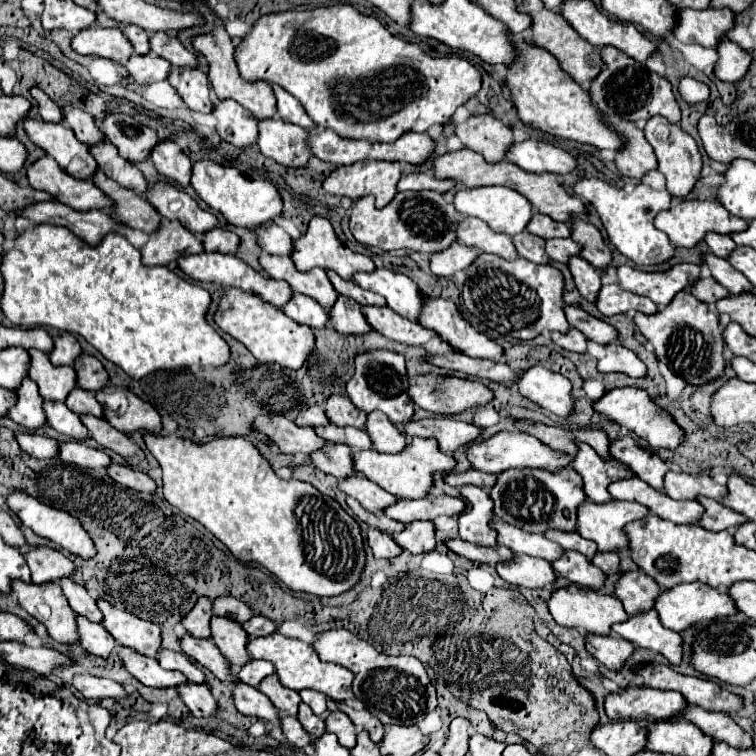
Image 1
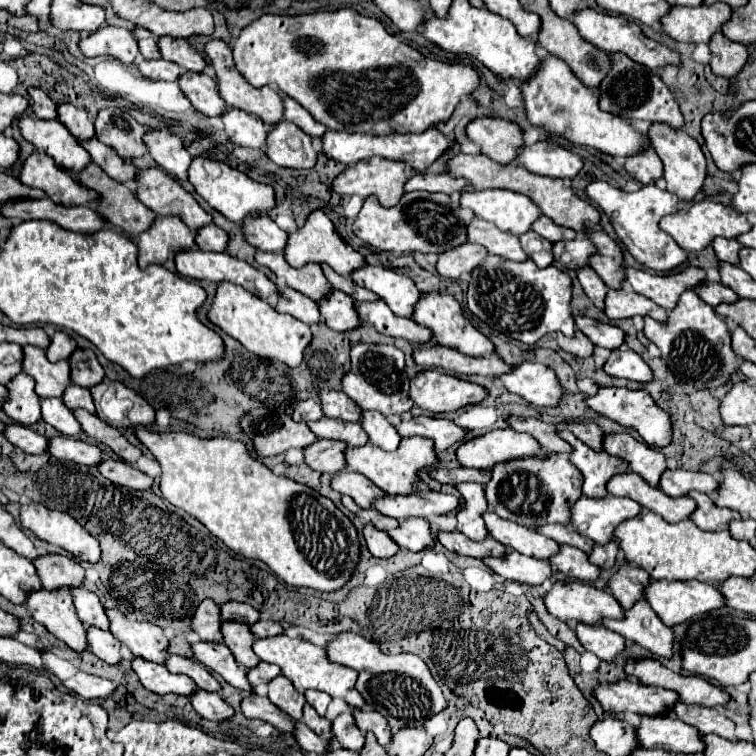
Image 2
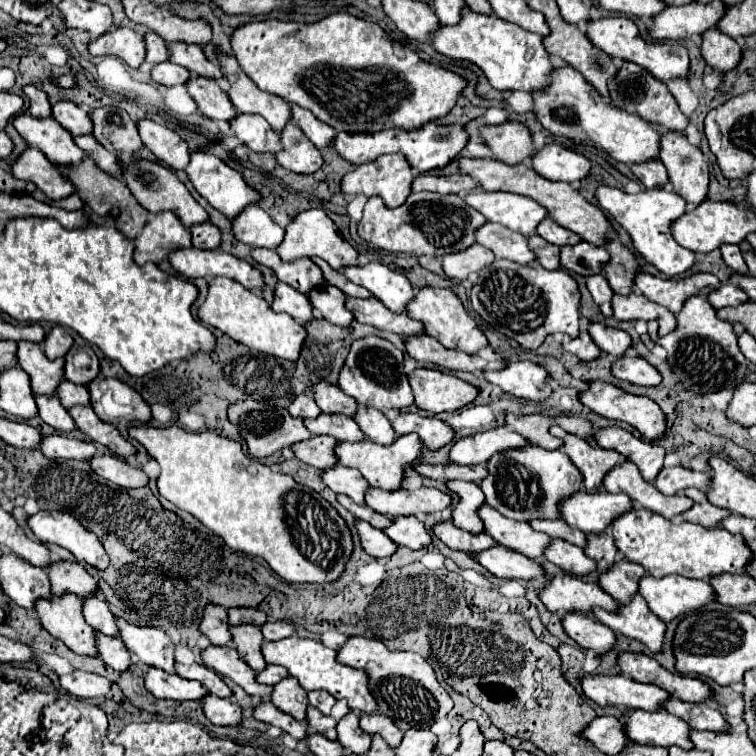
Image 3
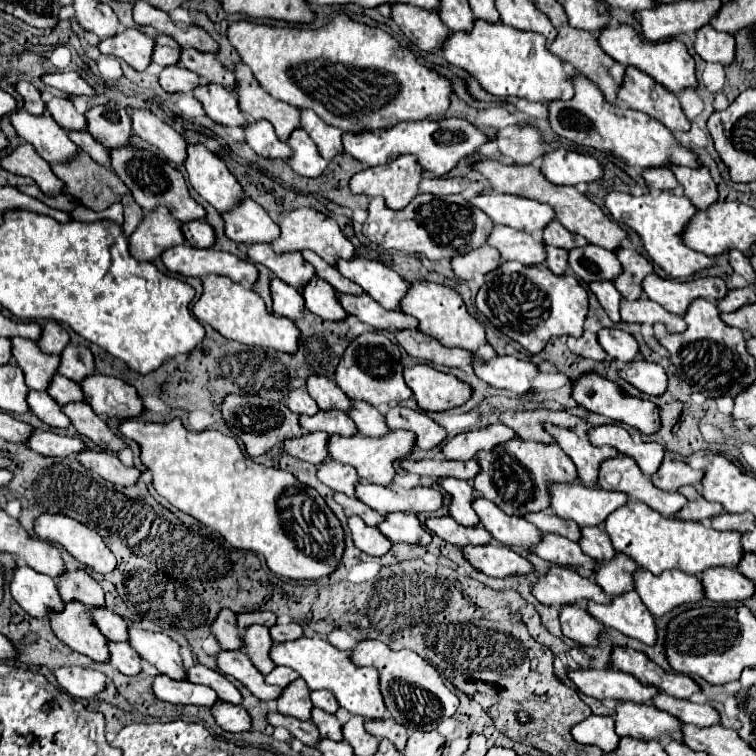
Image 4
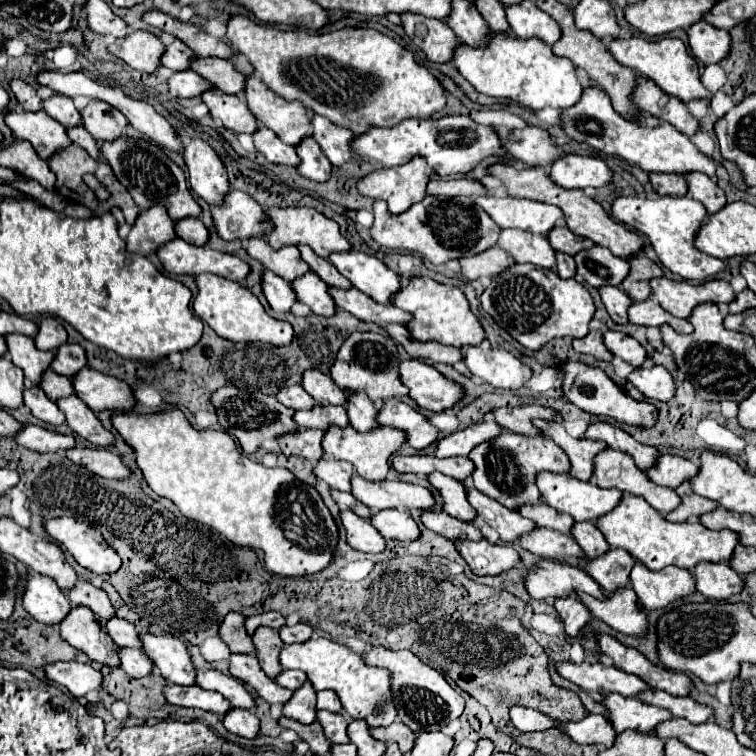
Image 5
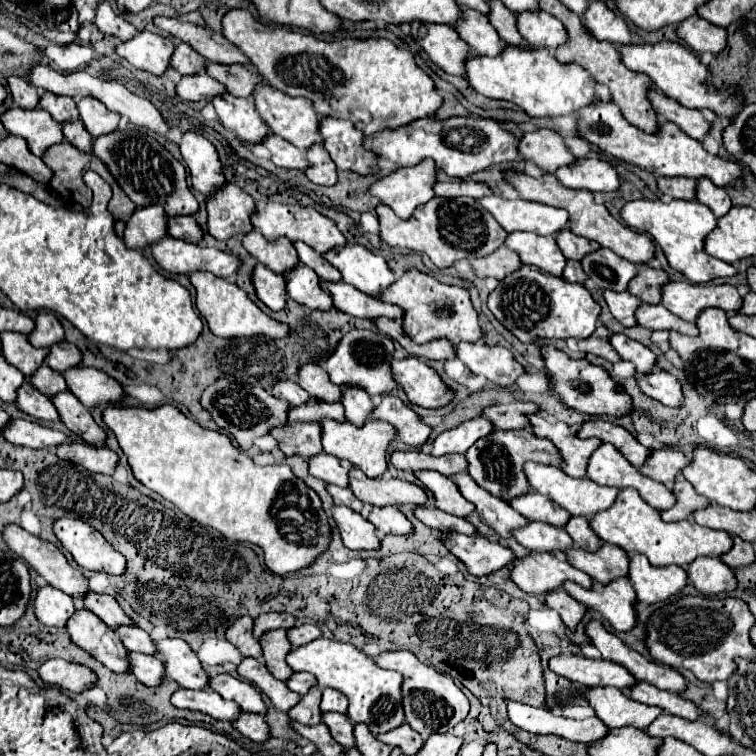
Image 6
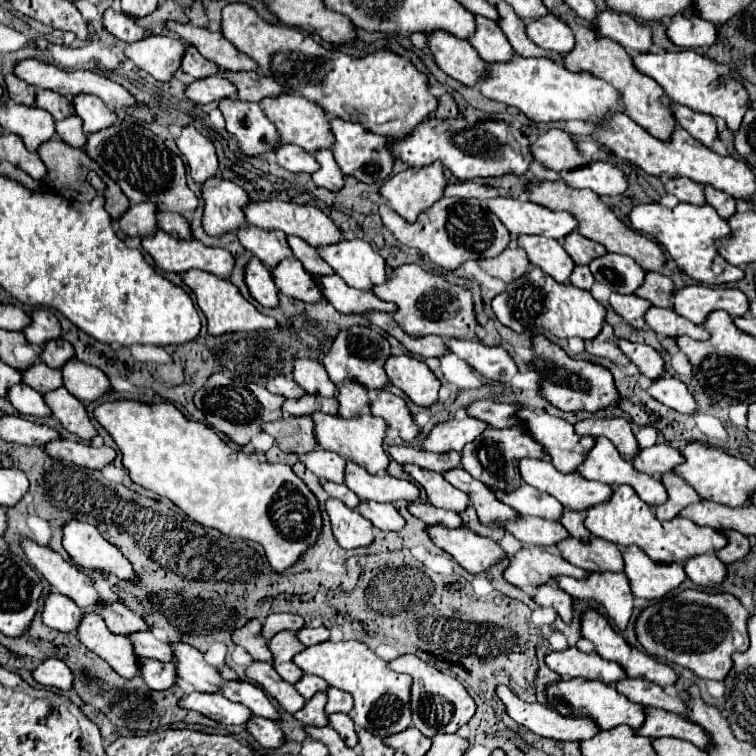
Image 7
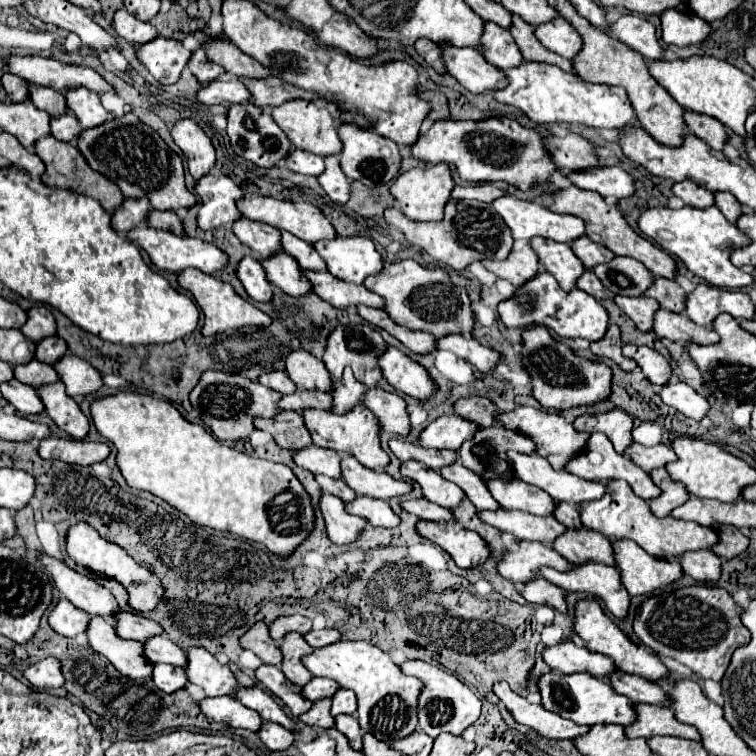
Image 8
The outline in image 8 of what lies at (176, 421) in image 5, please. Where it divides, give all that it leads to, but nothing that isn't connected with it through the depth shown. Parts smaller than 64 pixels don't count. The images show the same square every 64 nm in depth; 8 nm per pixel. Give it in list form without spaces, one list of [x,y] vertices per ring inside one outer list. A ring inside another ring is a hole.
[[[118,392],[116,396],[92,402],[90,414],[100,434],[116,446],[116,462],[126,482],[132,488],[152,492],[154,496],[172,504],[176,510],[186,512],[194,524],[260,542],[268,548],[268,552],[280,558],[288,558],[314,530],[316,516],[310,494],[288,466],[254,458],[226,446],[224,442],[216,440],[204,426],[188,422],[170,402],[134,392]]]

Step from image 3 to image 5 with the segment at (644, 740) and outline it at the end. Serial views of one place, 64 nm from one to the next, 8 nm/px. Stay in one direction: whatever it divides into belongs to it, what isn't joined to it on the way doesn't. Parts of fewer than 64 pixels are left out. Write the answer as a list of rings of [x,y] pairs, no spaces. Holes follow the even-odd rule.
[[[620,694],[604,696],[604,706],[608,708],[608,720],[612,720],[614,730],[634,730],[640,734],[654,734],[656,726],[672,720],[668,710],[650,706],[638,698],[622,698]]]

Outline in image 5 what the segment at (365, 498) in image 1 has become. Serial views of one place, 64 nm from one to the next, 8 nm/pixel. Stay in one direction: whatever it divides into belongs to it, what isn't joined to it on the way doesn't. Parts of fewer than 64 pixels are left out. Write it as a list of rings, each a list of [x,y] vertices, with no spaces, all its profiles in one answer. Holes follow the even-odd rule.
[[[324,454],[318,460],[318,464],[314,466],[314,474],[320,480],[324,480],[330,488],[342,490],[342,492],[350,492],[350,480],[354,476],[354,468],[350,466],[350,462],[334,460],[328,454]]]

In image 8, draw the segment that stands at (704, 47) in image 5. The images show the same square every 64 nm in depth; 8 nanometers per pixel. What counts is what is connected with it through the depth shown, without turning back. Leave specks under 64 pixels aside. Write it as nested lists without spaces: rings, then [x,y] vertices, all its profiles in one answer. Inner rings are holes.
[[[690,8],[670,10],[662,18],[662,40],[674,46],[700,44],[710,36],[710,26],[698,18]]]

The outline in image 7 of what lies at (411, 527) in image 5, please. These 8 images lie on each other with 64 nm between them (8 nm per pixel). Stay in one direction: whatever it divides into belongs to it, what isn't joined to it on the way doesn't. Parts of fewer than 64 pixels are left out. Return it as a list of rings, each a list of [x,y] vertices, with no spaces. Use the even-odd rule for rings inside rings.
[[[362,502],[358,512],[368,518],[378,530],[384,532],[398,532],[406,526],[406,520],[400,516],[398,510],[394,510],[392,504],[378,504],[378,502]]]

